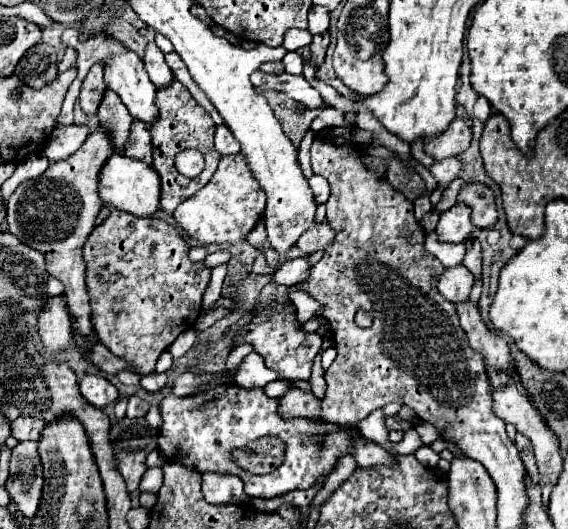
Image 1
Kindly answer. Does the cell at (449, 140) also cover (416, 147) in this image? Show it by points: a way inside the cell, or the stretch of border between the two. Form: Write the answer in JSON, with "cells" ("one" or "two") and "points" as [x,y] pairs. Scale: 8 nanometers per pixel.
{"cells":"two","points":[[424,142],[424,151],[426,151],[426,153],[436,161]]}

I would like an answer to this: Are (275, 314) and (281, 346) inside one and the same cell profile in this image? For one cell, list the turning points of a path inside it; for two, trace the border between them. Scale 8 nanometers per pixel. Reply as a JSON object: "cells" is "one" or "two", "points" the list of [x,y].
{"cells":"one","points":[[276,337],[278,350]]}

